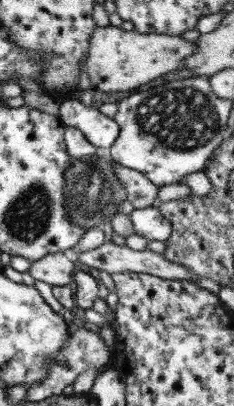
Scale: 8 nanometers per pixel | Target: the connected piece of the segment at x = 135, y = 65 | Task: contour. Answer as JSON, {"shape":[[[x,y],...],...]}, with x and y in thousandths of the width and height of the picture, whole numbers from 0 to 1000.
{"shape":[[[410,67],[372,138],[389,212],[444,229],[581,219],[697,185],[765,172],[786,143],[838,128],[838,111],[761,89],[538,79],[521,67]]]}

